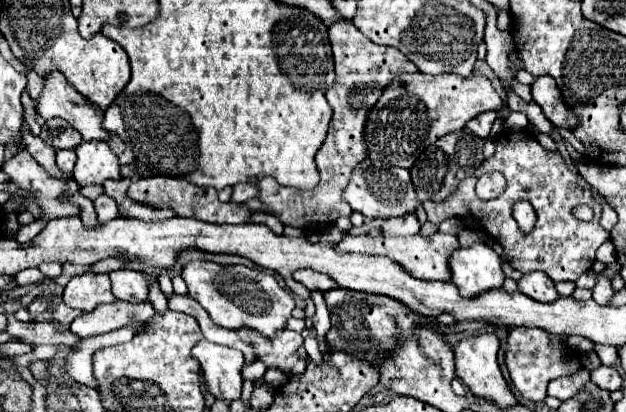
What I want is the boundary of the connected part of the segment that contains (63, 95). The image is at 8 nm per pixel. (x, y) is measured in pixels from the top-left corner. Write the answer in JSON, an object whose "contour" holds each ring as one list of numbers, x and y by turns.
{"contour":[[51,72,45,76,45,86,35,100,35,110,45,120,61,116,81,132,83,140,107,140,107,130,101,128,103,112,97,112,91,102,87,102,61,72]]}

